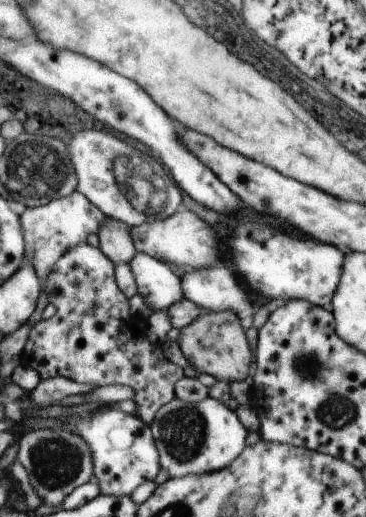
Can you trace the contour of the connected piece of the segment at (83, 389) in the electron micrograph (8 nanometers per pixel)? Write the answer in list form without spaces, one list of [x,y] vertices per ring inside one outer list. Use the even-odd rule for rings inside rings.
[[[56,376],[40,381],[29,398],[35,407],[43,408],[61,402],[71,395],[87,394],[92,389],[95,389],[92,385],[79,384],[65,377]]]

